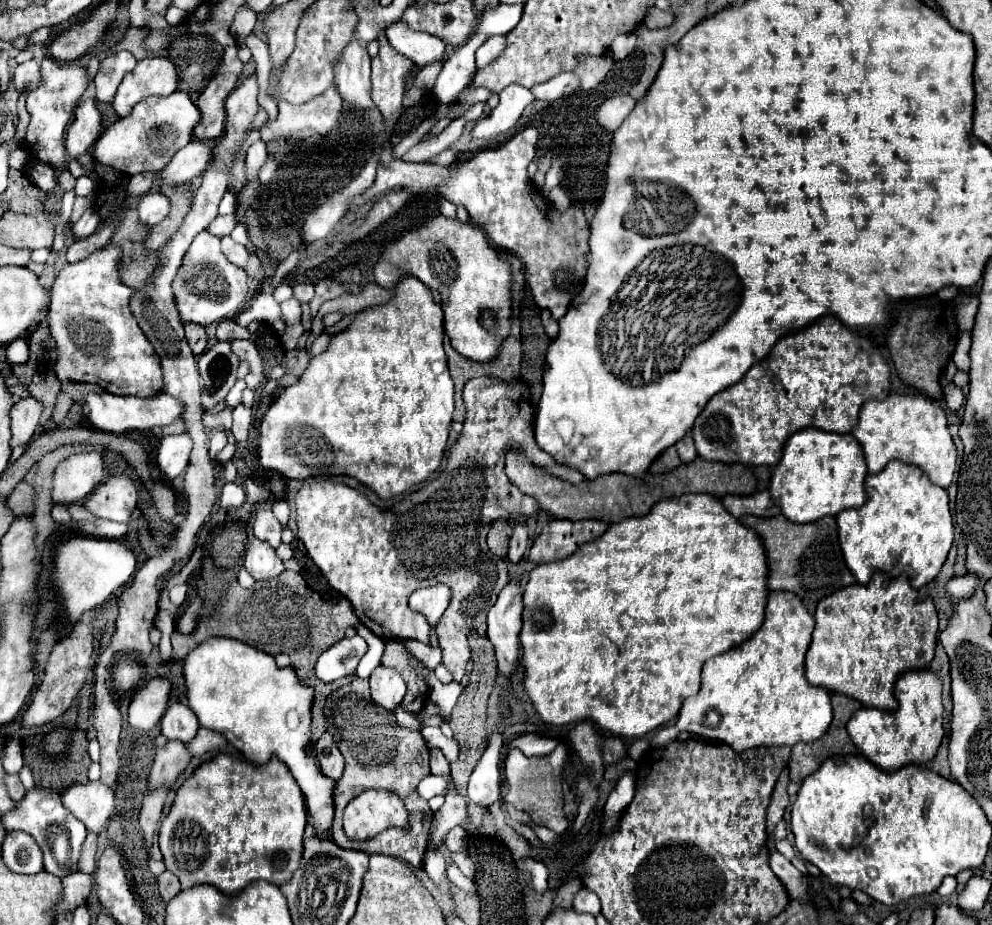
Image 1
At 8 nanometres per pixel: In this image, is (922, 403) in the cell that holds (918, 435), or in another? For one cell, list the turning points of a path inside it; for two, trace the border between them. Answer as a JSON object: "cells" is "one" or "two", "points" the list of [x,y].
{"cells":"one","points":[[911,422]]}

